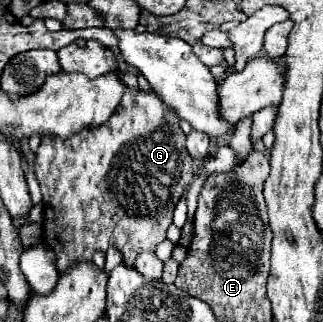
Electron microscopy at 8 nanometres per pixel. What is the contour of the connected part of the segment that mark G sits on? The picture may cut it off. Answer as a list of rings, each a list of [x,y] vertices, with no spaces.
[[[131,88],[125,90],[121,104],[105,124],[83,128],[67,140],[41,136],[41,144],[35,152],[35,174],[45,204],[41,240],[55,252],[59,274],[67,272],[73,262],[91,260],[93,252],[105,252],[109,246],[115,246],[123,254],[127,266],[135,262],[135,256],[141,250],[153,252],[155,246],[165,240],[175,204],[193,180],[191,156],[185,150],[185,134],[179,128],[177,112],[163,104],[153,92],[145,94]]]

